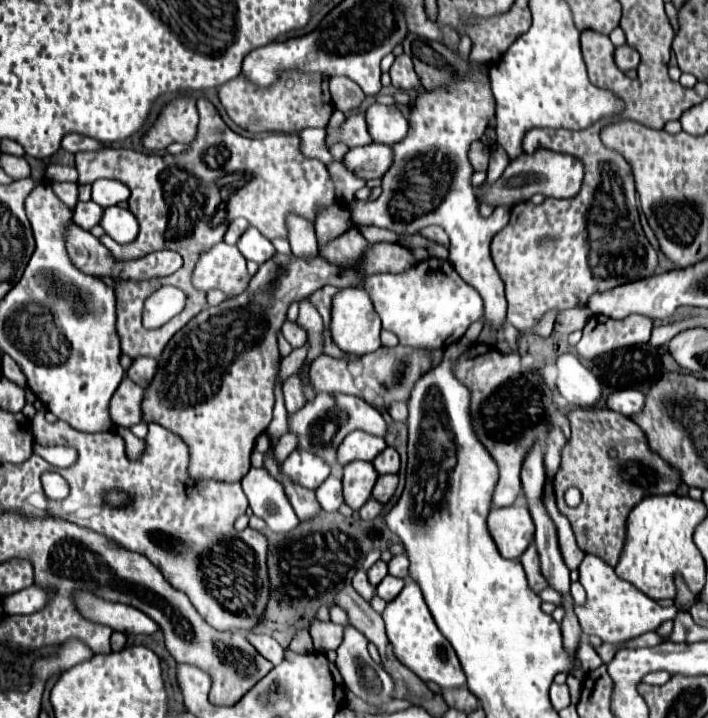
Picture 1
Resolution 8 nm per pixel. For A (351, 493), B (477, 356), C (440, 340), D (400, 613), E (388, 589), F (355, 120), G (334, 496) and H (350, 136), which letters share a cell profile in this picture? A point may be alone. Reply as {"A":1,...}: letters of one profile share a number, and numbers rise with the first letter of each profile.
{"A":1,"B":2,"C":3,"D":4,"E":5,"F":6,"G":7,"H":6}

